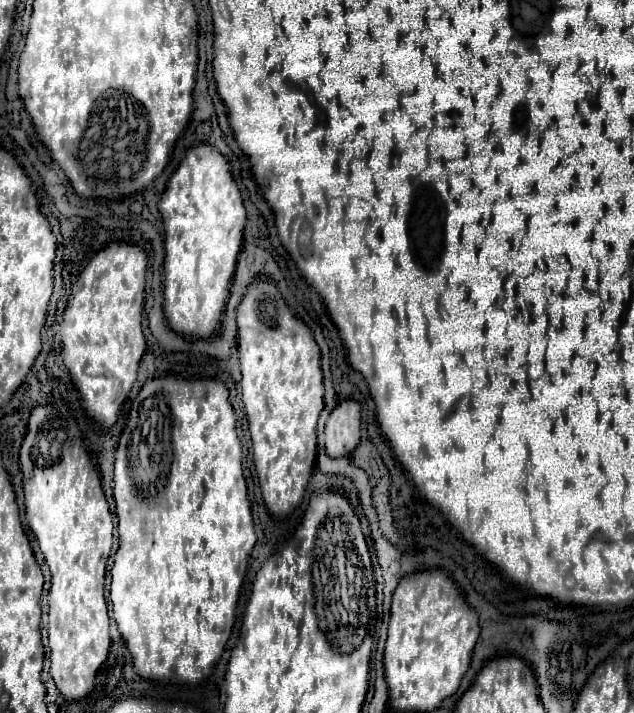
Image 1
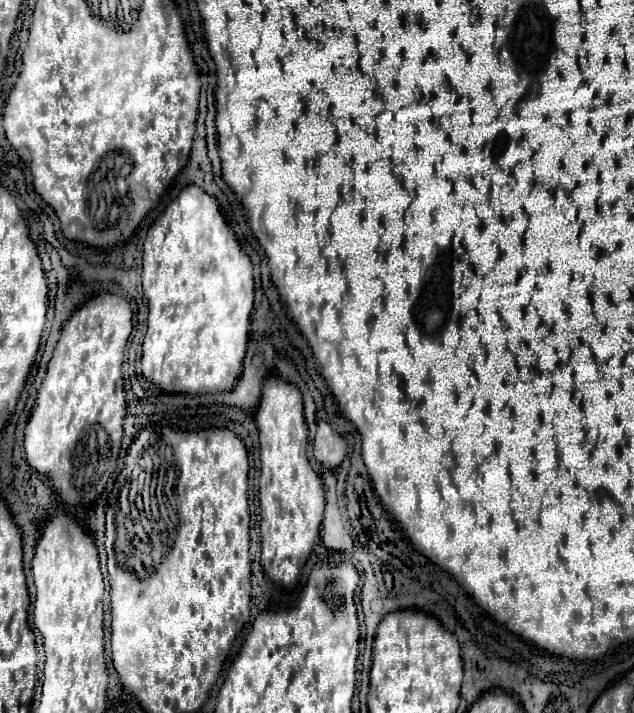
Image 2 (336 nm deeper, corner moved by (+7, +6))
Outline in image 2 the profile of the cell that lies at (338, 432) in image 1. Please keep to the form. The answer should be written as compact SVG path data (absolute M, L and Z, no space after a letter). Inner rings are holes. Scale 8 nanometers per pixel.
M318 422L318 432L314 438L314 458L326 468L338 468L346 456L346 442L338 436L330 424Z

